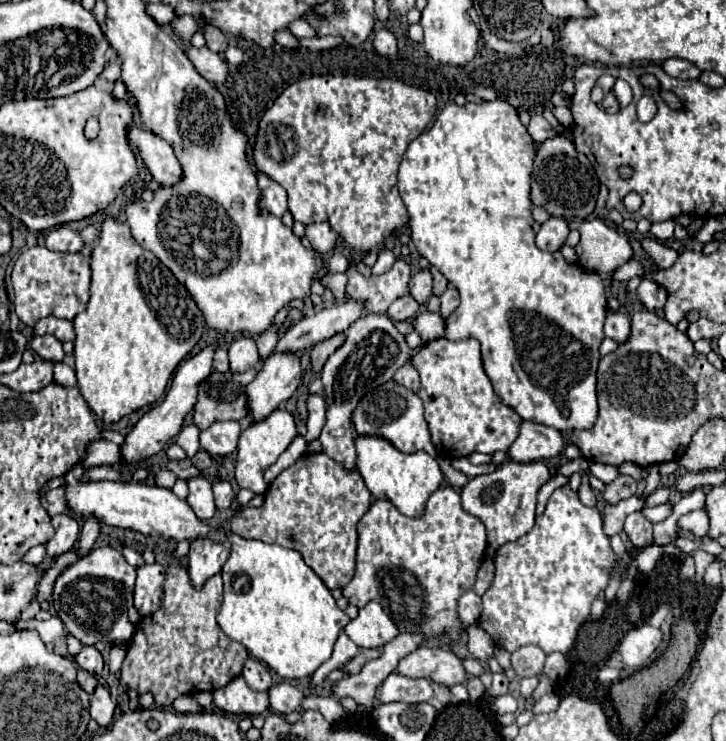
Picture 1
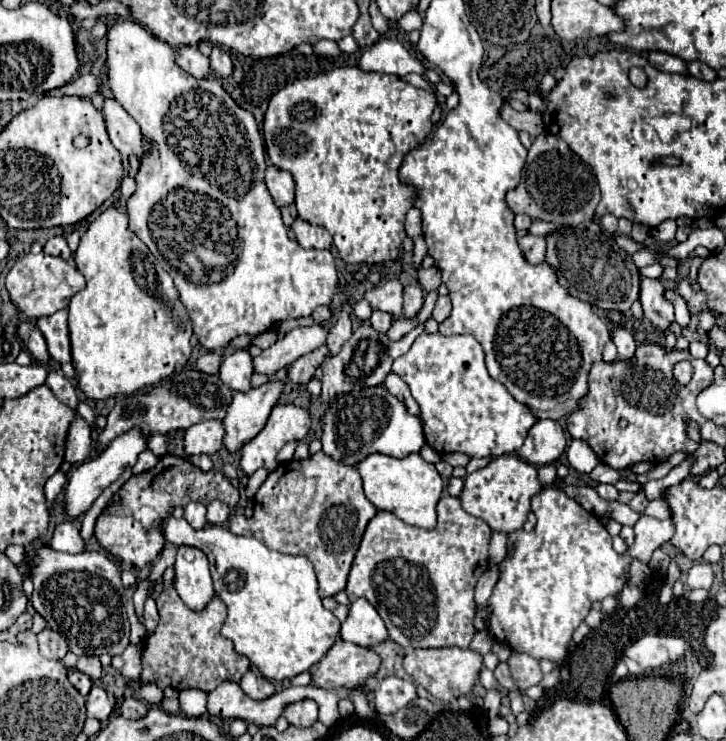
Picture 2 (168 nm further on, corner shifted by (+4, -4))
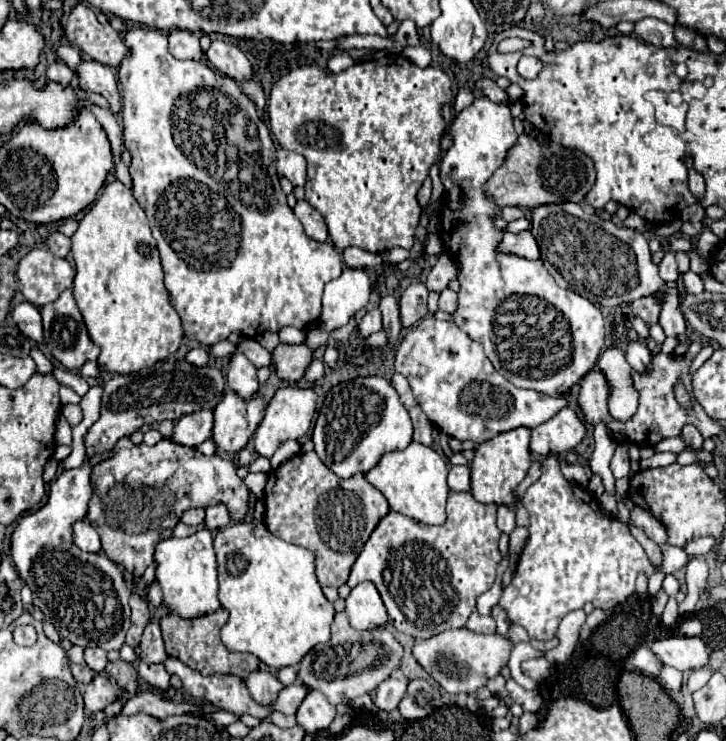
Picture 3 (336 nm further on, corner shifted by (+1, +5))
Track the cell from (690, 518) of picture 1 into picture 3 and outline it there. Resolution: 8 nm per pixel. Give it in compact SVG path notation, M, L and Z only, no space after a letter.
M557 457L543 459L543 475L525 491L521 503L531 517L529 539L499 605L511 623L525 627L531 639L549 641L561 619L589 601L610 610L635 593L637 573L647 569L647 553L625 523L599 509L593 493L563 477Z

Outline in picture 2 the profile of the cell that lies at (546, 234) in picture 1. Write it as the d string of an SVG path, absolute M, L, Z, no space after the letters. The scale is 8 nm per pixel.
M522 236L520 240L520 250L526 258L526 262L532 262L532 264L540 264L544 262L544 254L546 254L546 242L542 236Z

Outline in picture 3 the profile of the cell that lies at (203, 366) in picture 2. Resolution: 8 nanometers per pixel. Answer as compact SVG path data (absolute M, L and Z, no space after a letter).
M197 347L197 349L191 349L185 359L191 361L193 365L203 367L203 365L207 365L207 361L209 361L209 351L207 351L207 347Z

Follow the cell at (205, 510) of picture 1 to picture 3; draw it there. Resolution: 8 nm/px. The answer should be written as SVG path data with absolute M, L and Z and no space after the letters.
M197 507L197 509L187 509L181 517L183 523L187 525L201 525L205 521L205 509L203 507Z

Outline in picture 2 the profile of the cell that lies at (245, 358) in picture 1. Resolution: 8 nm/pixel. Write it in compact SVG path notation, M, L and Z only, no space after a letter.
M238 348L224 356L222 366L220 366L220 378L230 390L248 392L252 374L254 374L252 356L248 354L248 350Z

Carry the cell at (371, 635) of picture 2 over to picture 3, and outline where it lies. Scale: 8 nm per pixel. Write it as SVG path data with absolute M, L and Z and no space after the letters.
M369 581L359 583L355 589L351 589L345 603L347 603L345 611L347 611L349 623L357 631L377 629L389 621L385 605L383 605L375 585L371 585Z

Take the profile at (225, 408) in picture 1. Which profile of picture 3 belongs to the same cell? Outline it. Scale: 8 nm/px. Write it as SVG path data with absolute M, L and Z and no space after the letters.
M169 357L167 361L159 363L157 367L145 369L143 373L131 375L113 375L105 383L103 403L101 403L101 417L85 435L87 457L113 449L113 445L139 431L143 425L161 423L165 419L179 421L183 415L215 409L225 393L225 377L217 367L197 367L187 363L181 357Z

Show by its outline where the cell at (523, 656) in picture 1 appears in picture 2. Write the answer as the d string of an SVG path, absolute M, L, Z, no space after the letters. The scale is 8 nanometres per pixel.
M512 652L508 664L510 664L510 670L512 670L512 676L514 676L516 684L522 690L526 690L526 688L530 688L530 686L534 686L542 680L542 670L540 670L538 660L528 656L528 654Z

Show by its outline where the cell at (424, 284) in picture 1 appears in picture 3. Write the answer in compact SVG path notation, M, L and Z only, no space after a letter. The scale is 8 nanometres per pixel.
M411 283L401 299L399 299L399 307L401 307L401 323L405 327L415 325L419 319L423 319L427 315L427 287L423 283Z

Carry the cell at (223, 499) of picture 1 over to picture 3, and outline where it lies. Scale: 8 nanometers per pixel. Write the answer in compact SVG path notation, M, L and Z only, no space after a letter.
M217 503L213 507L207 507L207 517L205 517L205 527L209 531L217 531L221 527L225 527L229 521L231 521L231 515L229 515L229 509L223 505L223 503Z

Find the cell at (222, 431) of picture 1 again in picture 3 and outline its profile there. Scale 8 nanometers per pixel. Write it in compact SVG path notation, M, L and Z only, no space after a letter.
M197 411L177 421L171 439L185 447L197 447L211 437L213 437L213 411Z

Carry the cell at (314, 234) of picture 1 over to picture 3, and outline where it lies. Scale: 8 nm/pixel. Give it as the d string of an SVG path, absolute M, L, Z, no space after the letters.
M297 201L293 211L295 211L297 219L303 223L307 237L311 237L315 241L327 241L329 231L327 231L327 223L325 223L323 215L319 215L307 201Z

